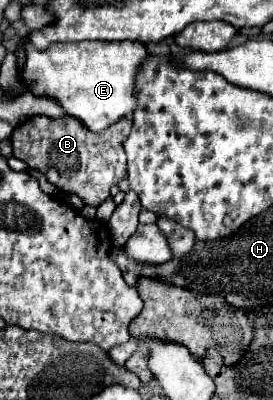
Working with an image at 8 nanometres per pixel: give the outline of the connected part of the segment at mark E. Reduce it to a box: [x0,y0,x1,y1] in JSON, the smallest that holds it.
[18,42,150,132]

